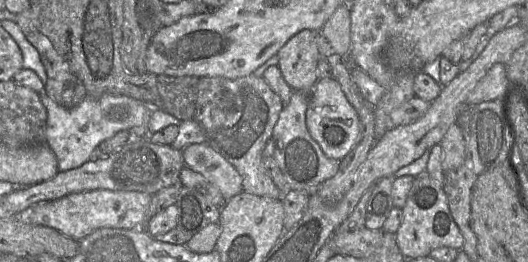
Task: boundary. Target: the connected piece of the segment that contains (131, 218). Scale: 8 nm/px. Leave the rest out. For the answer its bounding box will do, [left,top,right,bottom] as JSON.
[16,191,152,241]

